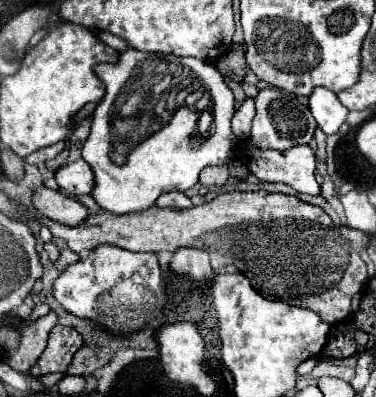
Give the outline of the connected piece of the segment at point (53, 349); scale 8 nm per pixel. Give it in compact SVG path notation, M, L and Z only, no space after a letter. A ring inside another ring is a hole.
M55 326L49 334L49 344L45 352L39 356L37 364L33 366L33 376L43 376L51 372L63 374L67 364L71 362L73 354L85 344L83 336L69 326Z

